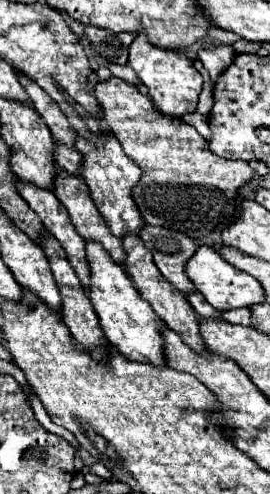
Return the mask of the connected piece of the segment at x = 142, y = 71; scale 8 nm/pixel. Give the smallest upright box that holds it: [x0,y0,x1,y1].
[129,33,203,117]

